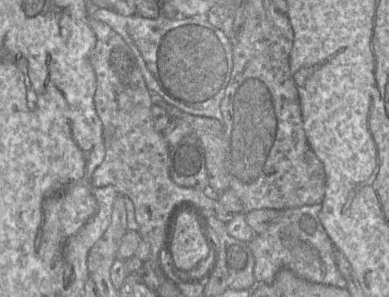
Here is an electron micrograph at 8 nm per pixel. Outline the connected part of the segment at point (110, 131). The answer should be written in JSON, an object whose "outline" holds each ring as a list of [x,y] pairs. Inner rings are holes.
{"outline":[[[88,17],[96,35],[90,63],[96,76],[95,109],[102,121],[105,157],[92,175],[93,185],[112,185],[121,196],[129,197],[135,208],[139,234],[150,245],[150,259],[160,265],[159,256],[167,222],[172,212],[183,204],[214,210],[217,197],[209,190],[177,185],[169,173],[169,150],[163,134],[153,125],[152,94],[131,48],[120,34],[104,22]]]}

